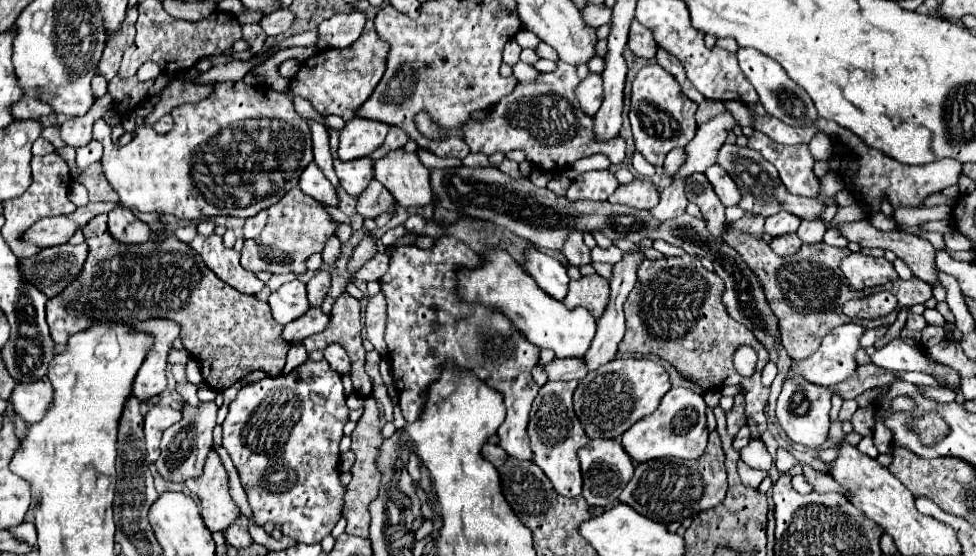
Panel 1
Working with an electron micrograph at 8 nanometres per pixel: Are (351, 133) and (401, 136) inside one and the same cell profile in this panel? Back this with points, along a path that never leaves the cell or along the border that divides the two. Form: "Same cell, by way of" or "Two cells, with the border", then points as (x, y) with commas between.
Two cells, with the border (371, 156), (373, 151), (376, 151), (383, 145), (392, 126)

